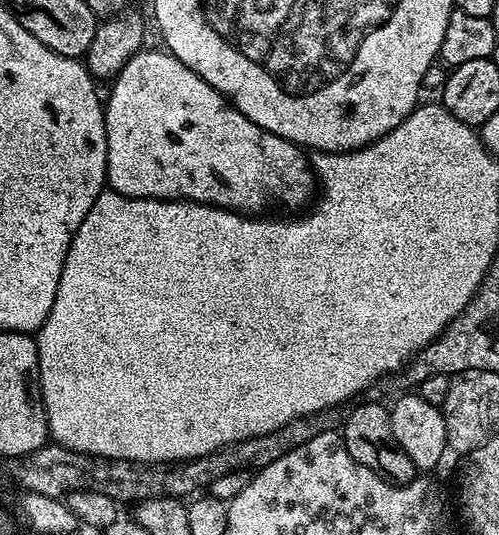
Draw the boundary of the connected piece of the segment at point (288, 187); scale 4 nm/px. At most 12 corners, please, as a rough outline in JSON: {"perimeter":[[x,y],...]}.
{"perimeter":[[168,50],[104,105],[112,191],[261,214],[311,180]]}

